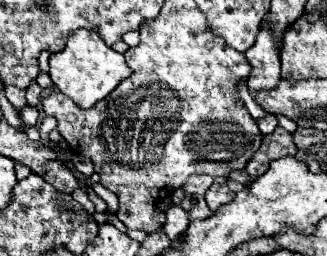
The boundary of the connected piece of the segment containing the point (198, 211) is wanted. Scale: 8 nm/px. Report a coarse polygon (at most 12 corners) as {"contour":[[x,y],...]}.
{"contour":[[186,194],[180,208],[190,220],[212,216],[204,196]]}

